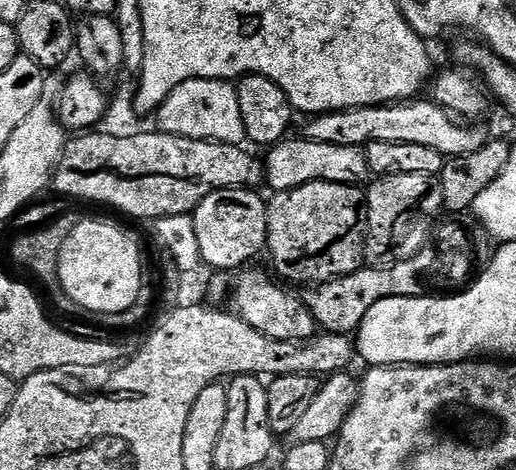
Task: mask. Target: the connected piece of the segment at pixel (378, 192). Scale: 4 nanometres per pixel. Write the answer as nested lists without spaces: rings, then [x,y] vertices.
[[[383,174],[369,183],[364,194],[364,258],[371,267],[382,266],[382,250],[388,246],[392,224],[406,216],[429,216],[443,213],[442,184],[435,176]]]

